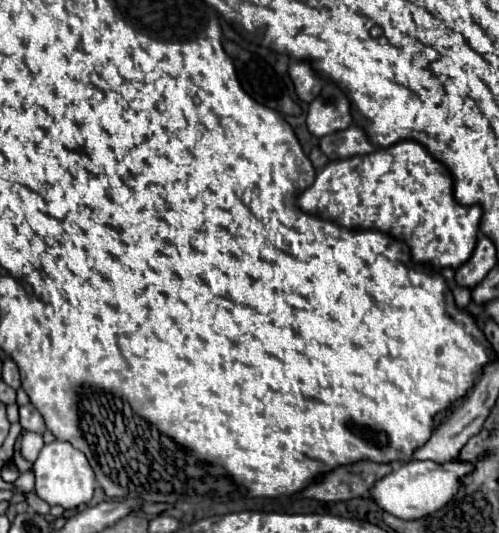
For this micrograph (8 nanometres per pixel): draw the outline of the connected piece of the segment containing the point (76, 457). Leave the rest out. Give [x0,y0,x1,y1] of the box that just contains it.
[33,441,95,509]

